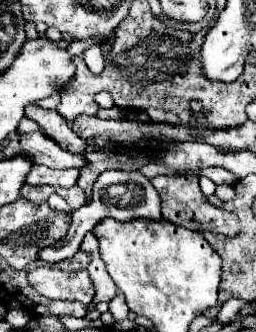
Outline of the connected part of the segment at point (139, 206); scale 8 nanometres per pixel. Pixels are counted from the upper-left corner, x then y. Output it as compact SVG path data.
M106 170L94 184L92 190L92 202L74 210L72 212L72 226L68 230L68 236L48 248L40 250L40 260L48 262L48 264L56 264L60 260L72 258L82 244L82 238L86 232L94 230L94 226L102 220L102 218L114 218L114 220L132 220L132 218L150 218L150 220L160 220L160 196L156 192L156 188L152 186L152 182L142 174L142 172L122 172L122 170Z

